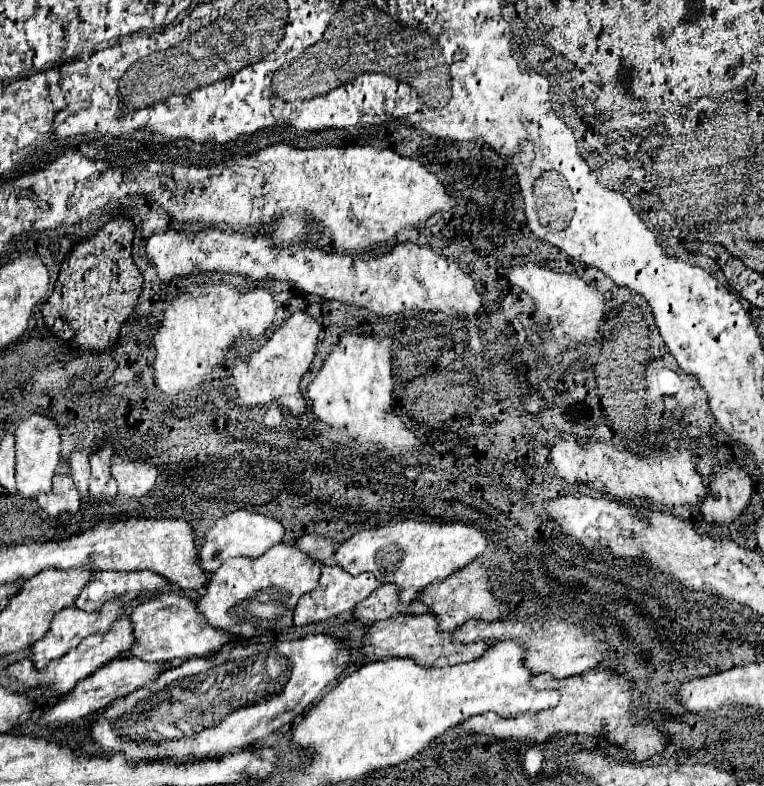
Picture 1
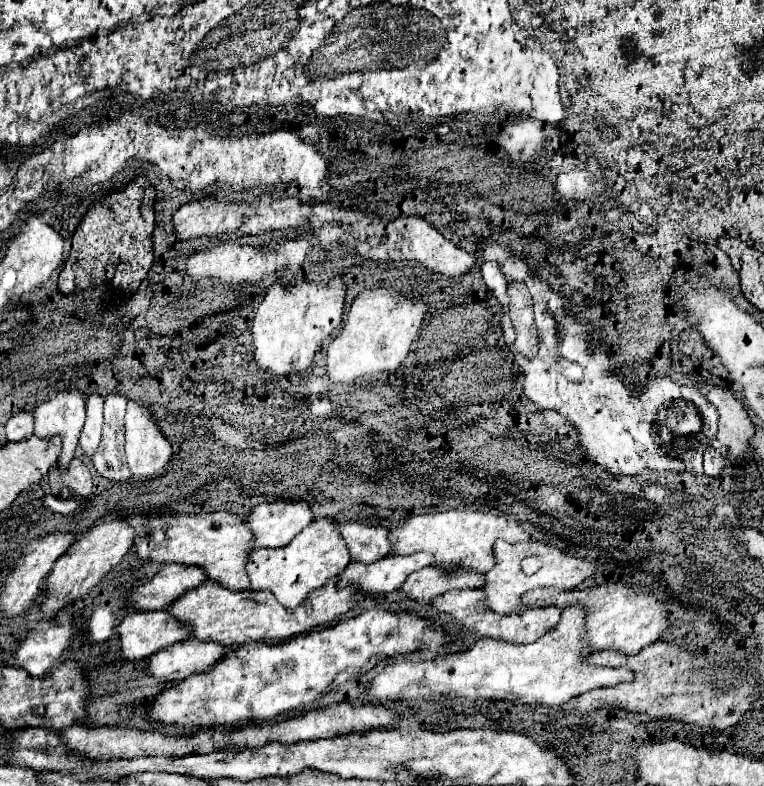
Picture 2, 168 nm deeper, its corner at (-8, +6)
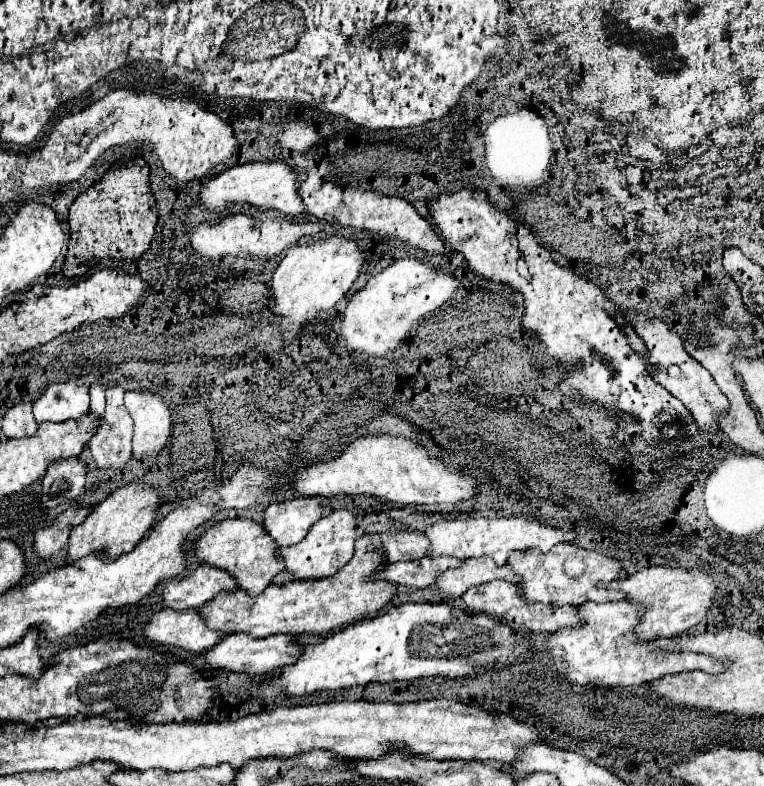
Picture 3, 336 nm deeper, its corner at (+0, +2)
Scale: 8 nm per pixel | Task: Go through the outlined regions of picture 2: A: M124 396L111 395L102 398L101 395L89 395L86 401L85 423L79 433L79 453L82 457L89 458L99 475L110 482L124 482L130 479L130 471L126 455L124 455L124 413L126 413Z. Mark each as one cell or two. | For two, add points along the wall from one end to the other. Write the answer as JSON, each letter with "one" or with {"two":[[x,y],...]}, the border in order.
{"A":{"two":[[105,398],[102,403],[102,427],[99,445],[91,459]]}}

